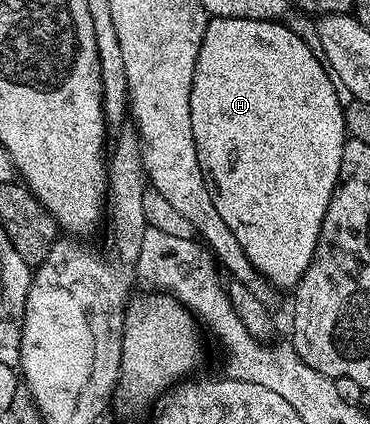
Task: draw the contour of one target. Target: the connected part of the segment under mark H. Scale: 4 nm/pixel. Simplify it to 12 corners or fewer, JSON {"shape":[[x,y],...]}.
{"shape":[[210,17],[189,93],[215,212],[274,287],[313,259],[347,135],[277,20]]}

